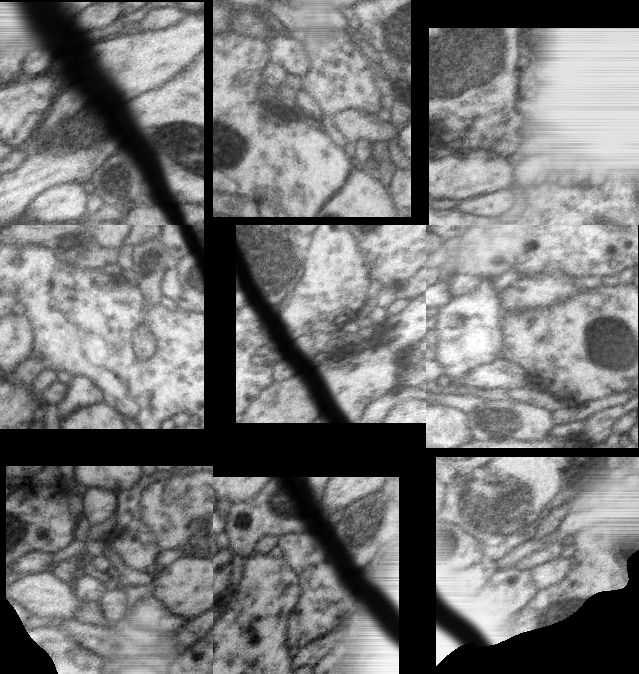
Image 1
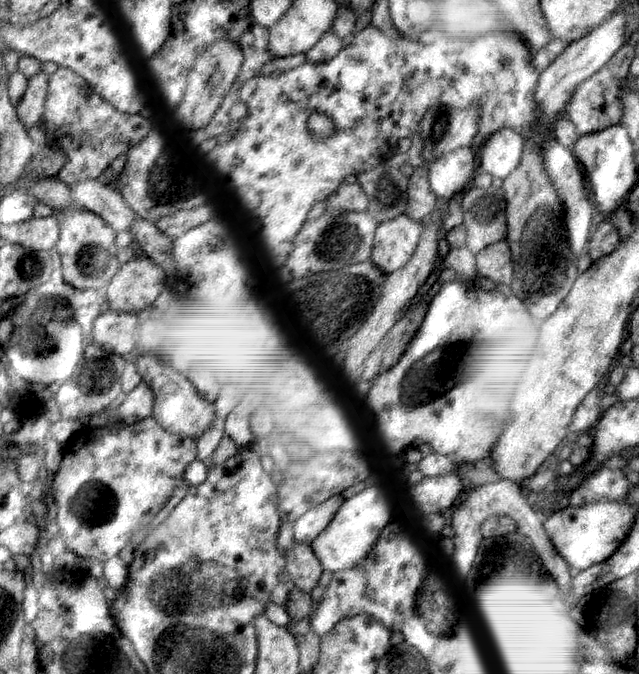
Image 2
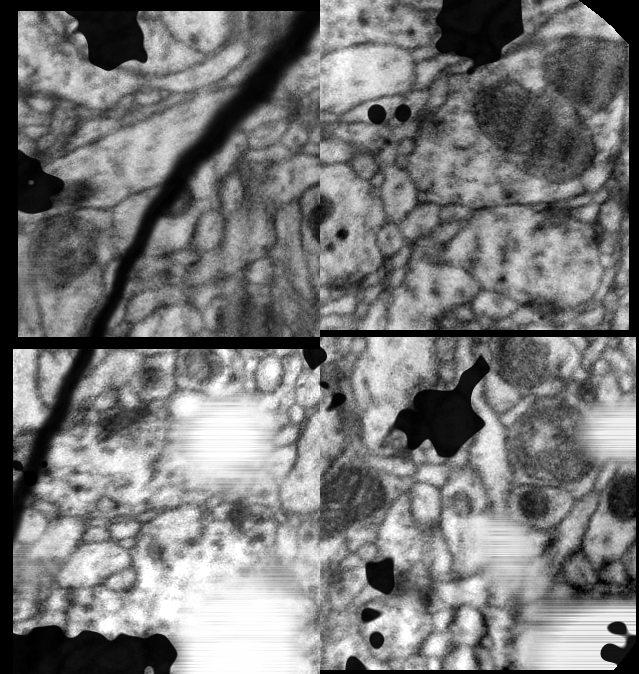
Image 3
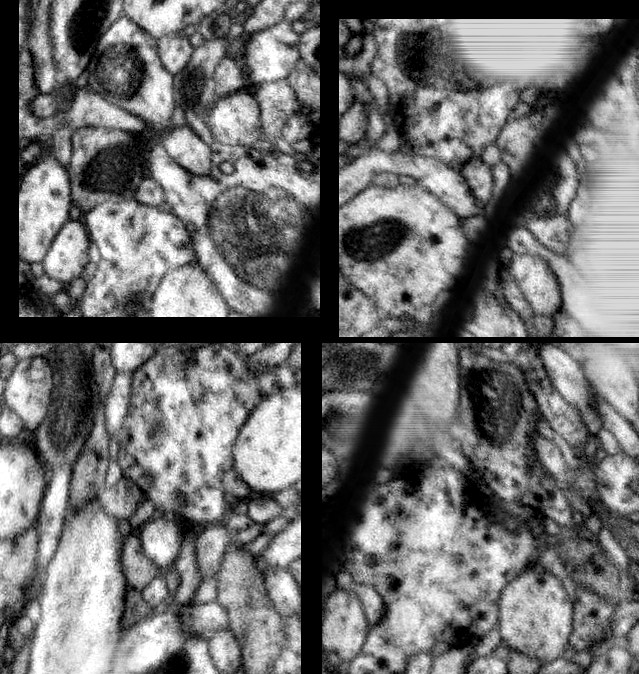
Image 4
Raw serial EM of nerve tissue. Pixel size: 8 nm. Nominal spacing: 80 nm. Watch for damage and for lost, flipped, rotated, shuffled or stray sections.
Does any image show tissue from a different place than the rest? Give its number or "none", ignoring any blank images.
none

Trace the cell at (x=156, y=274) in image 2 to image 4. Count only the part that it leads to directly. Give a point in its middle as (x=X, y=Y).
(x=536, y=280)

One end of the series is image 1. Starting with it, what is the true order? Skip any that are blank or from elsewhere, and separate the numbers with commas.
1, 2, 3, 4

